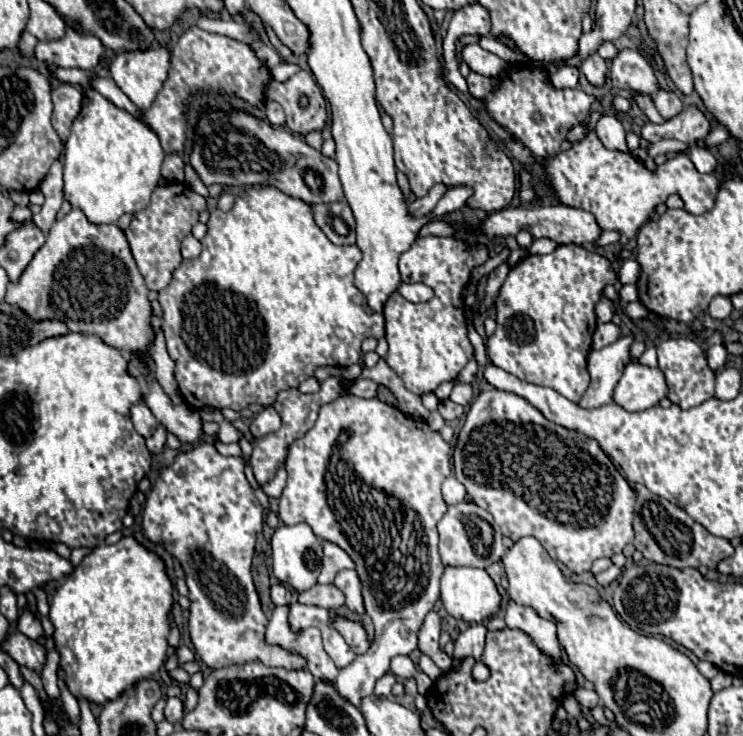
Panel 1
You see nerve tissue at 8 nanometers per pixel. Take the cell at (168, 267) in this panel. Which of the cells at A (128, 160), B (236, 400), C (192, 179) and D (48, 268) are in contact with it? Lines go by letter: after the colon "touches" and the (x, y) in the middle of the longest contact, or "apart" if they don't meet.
A: touches (148, 203)
B: touches (171, 276)
C: touches (194, 191)
D: touches (135, 262)

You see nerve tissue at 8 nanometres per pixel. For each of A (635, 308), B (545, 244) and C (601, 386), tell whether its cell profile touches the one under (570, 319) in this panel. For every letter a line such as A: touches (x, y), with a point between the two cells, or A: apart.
A: apart
B: touches (542, 253)
C: touches (588, 376)

